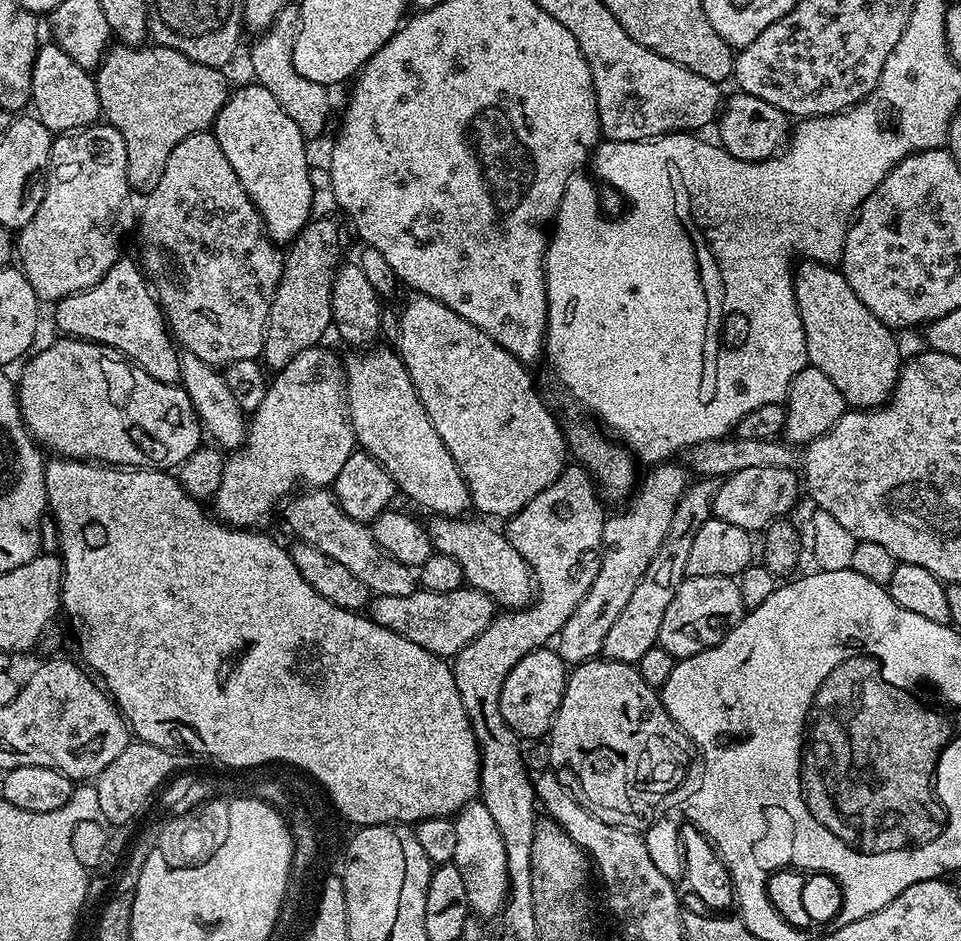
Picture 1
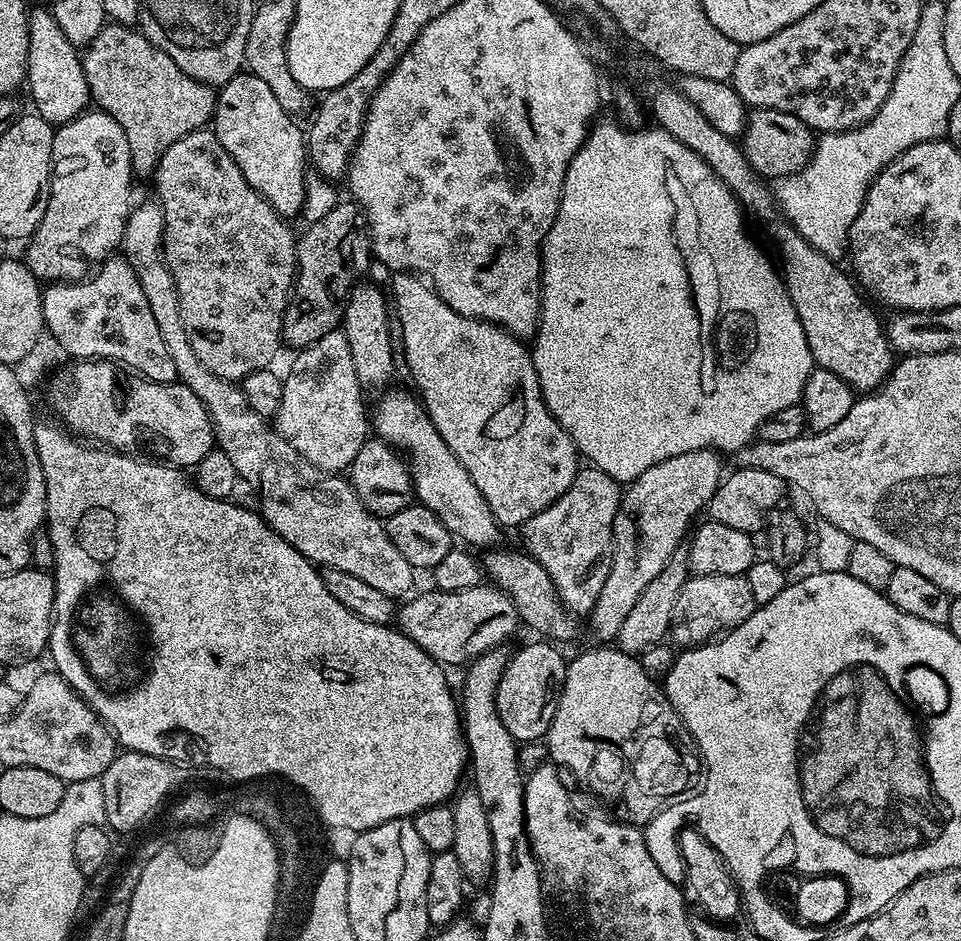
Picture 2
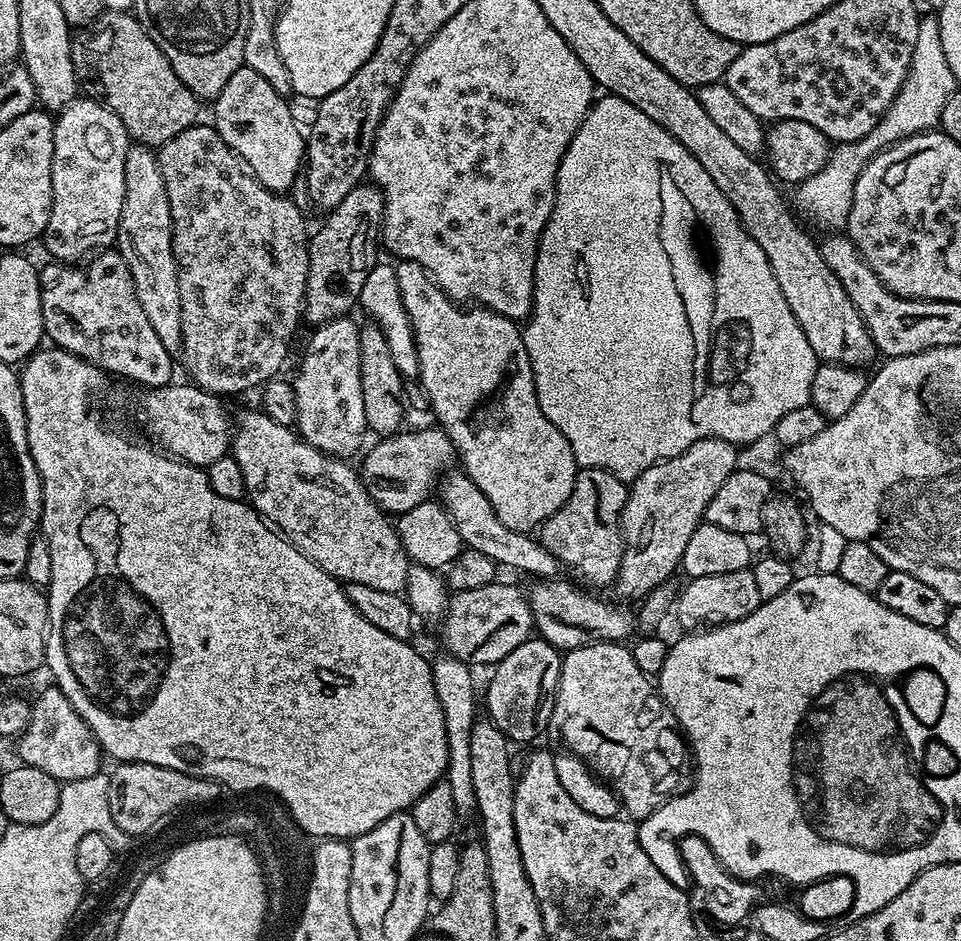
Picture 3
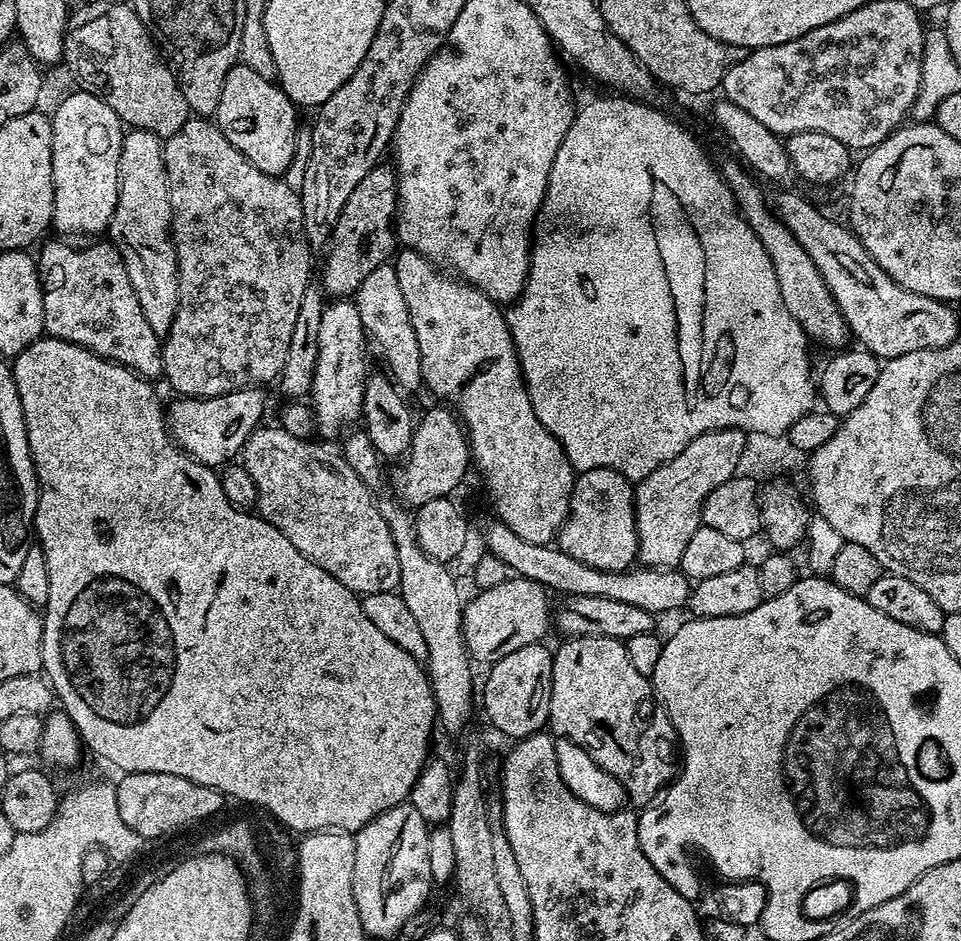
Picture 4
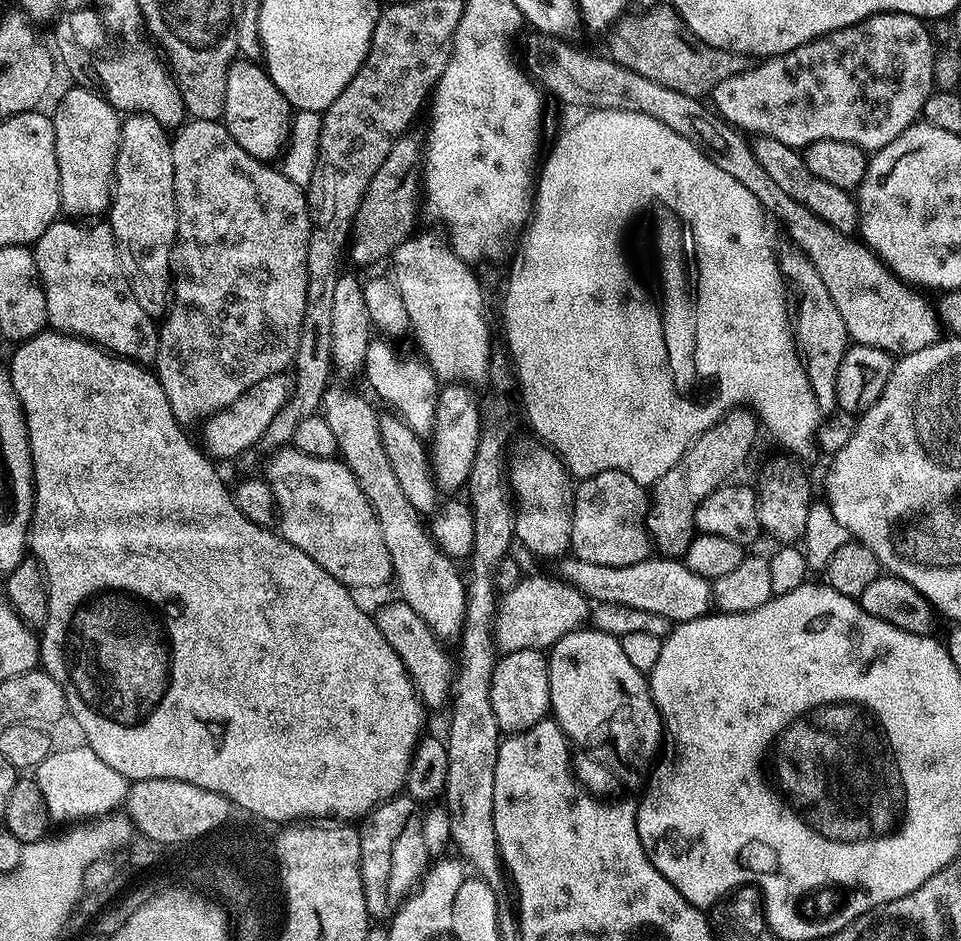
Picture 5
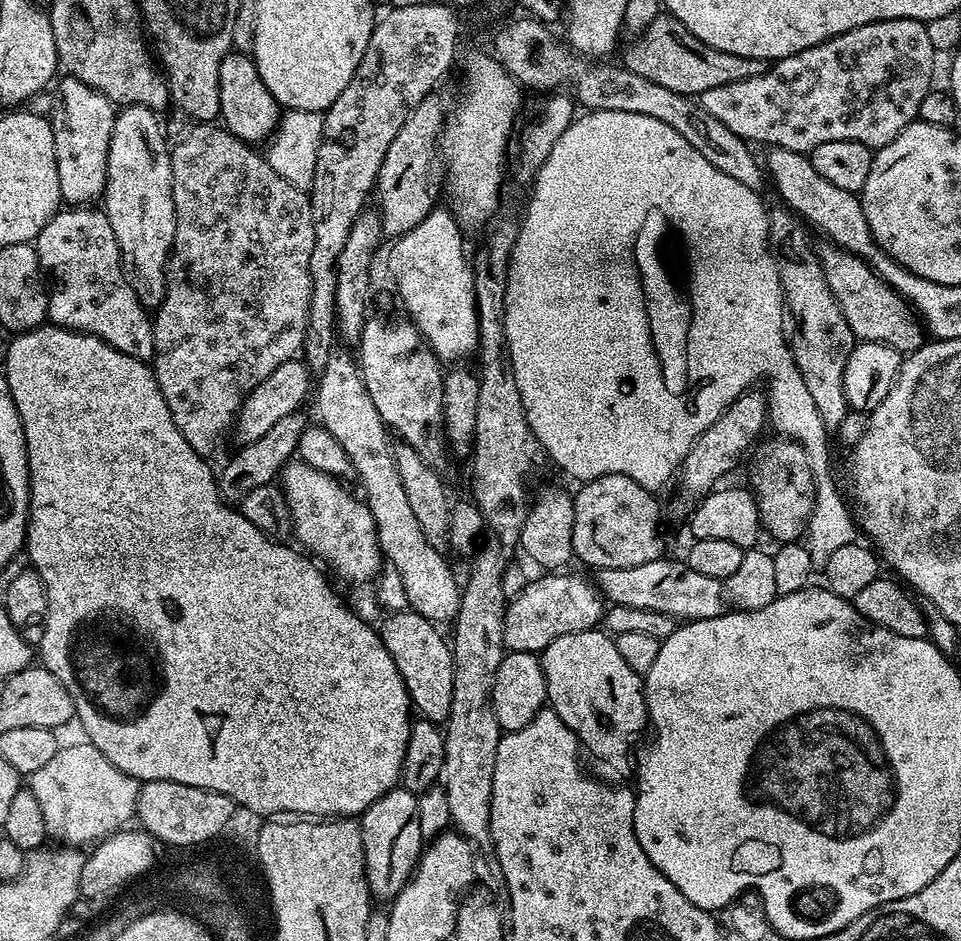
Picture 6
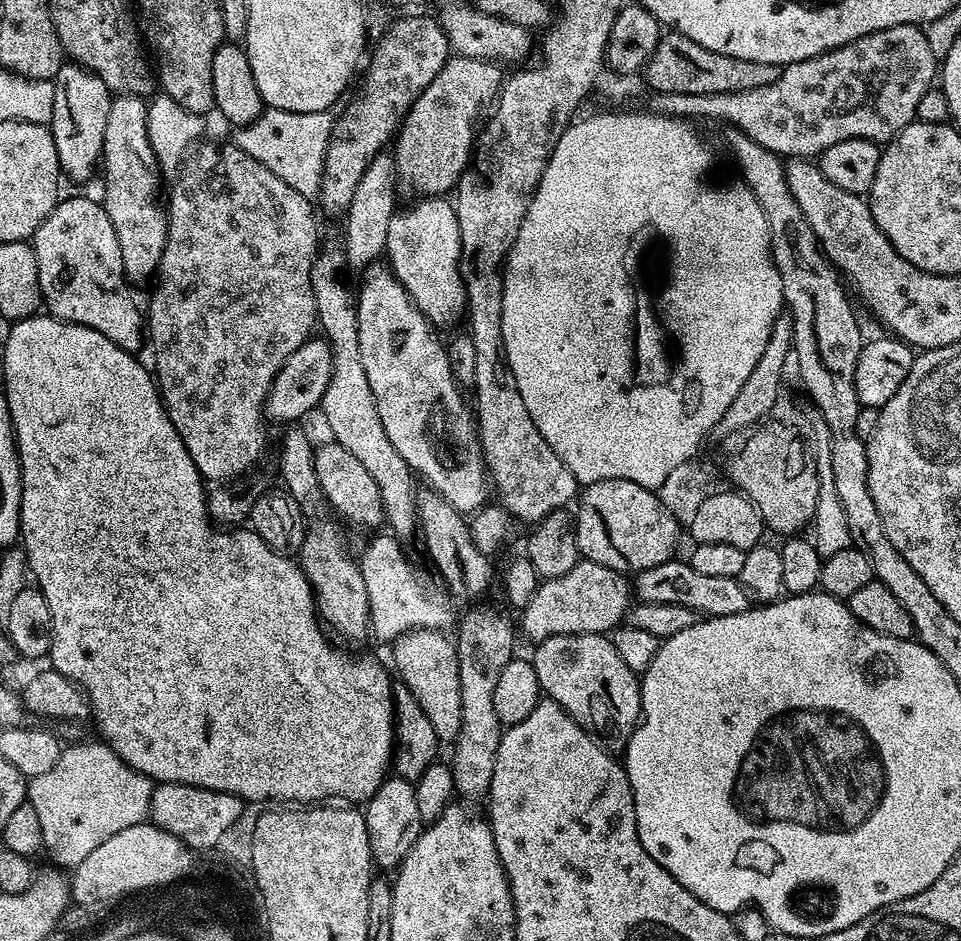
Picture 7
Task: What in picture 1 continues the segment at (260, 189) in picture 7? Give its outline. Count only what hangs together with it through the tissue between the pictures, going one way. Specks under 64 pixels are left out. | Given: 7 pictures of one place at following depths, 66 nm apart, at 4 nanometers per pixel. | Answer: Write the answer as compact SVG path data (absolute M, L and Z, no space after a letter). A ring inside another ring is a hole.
M215 131L199 132L190 134L190 138L182 138L182 142L178 142L178 146L174 146L174 150L170 150L170 158L166 158L162 178L158 178L158 186L154 186L154 190L147 193L145 200L148 201L145 202L144 209L141 207L138 212L138 232L140 228L138 260L154 289L154 295L179 347L198 354L198 358L202 362L213 366L227 366L234 362L257 359L264 351L264 335L268 329L272 296L276 293L276 287L282 278L285 253L273 244L268 233L264 231L264 221L260 219L260 212L246 194L242 182L238 182L238 174L234 174L234 166L230 166L226 154L222 154L222 146L218 142Z

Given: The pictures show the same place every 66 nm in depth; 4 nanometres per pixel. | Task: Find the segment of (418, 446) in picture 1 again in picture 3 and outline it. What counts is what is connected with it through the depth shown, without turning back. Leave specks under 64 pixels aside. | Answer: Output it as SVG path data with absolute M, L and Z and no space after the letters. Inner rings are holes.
M449 471L439 481L438 500L448 509L464 548L479 550L496 565L504 567L505 564L516 572L526 572L532 576L531 578L551 580L561 575L560 561L540 545L535 535L527 532L512 532L506 526L502 526L502 518L494 514L494 506L490 506L490 498L486 498L486 494L482 494L482 490L474 486L474 482L464 471Z

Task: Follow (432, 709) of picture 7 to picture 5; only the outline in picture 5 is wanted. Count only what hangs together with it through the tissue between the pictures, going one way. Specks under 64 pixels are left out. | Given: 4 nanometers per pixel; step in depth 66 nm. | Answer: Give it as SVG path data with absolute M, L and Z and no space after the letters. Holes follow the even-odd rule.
M393 598L389 604L381 606L374 612L374 619L378 630L382 630L382 638L394 646L398 658L402 658L402 666L412 679L412 685L416 687L416 692L420 695L420 703L425 709L440 708L443 706L447 696L450 696L450 674L448 678L448 660L442 652L443 645L438 638L433 635L426 622L410 610L410 606L404 600Z

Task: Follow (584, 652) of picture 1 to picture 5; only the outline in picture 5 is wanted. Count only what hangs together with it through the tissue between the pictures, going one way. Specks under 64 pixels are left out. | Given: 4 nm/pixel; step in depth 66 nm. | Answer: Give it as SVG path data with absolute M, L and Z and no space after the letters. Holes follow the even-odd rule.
M733 410L729 412L713 428L703 432L684 451L683 458L674 466L670 466L670 470L666 470L666 474L662 474L662 478L658 478L656 483L651 485L646 523L651 543L654 545L655 551L656 548L660 551L657 553L668 558L683 557L684 551L690 546L692 537L696 532L696 523L694 522L696 508L702 502L702 498L706 498L715 488L719 488L721 484L727 481L728 476L733 473L736 467L749 459L747 457L748 451L751 450L752 443L756 440L756 428L758 429L758 421L751 411Z

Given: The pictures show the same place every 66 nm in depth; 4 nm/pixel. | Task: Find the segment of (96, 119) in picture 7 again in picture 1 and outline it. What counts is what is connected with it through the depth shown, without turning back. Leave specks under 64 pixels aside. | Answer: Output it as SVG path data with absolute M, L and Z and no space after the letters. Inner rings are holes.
M97 122L53 139L44 197L38 206L38 214L34 214L34 218L19 229L14 240L18 267L26 274L41 301L55 302L94 286L103 278L106 270L121 259L120 243L131 228L133 231L138 220L137 209L132 209L132 199L134 193L126 178L126 142L122 142L122 134L118 134L112 124Z

